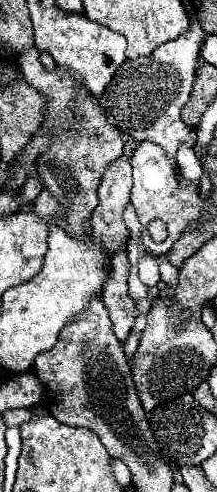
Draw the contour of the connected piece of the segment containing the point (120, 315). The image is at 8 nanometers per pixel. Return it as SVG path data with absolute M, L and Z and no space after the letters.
M119 250L111 258L111 272L103 284L103 302L109 310L115 336L125 342L133 322L137 318L137 306L127 294L127 276L129 276L129 258L125 250Z

